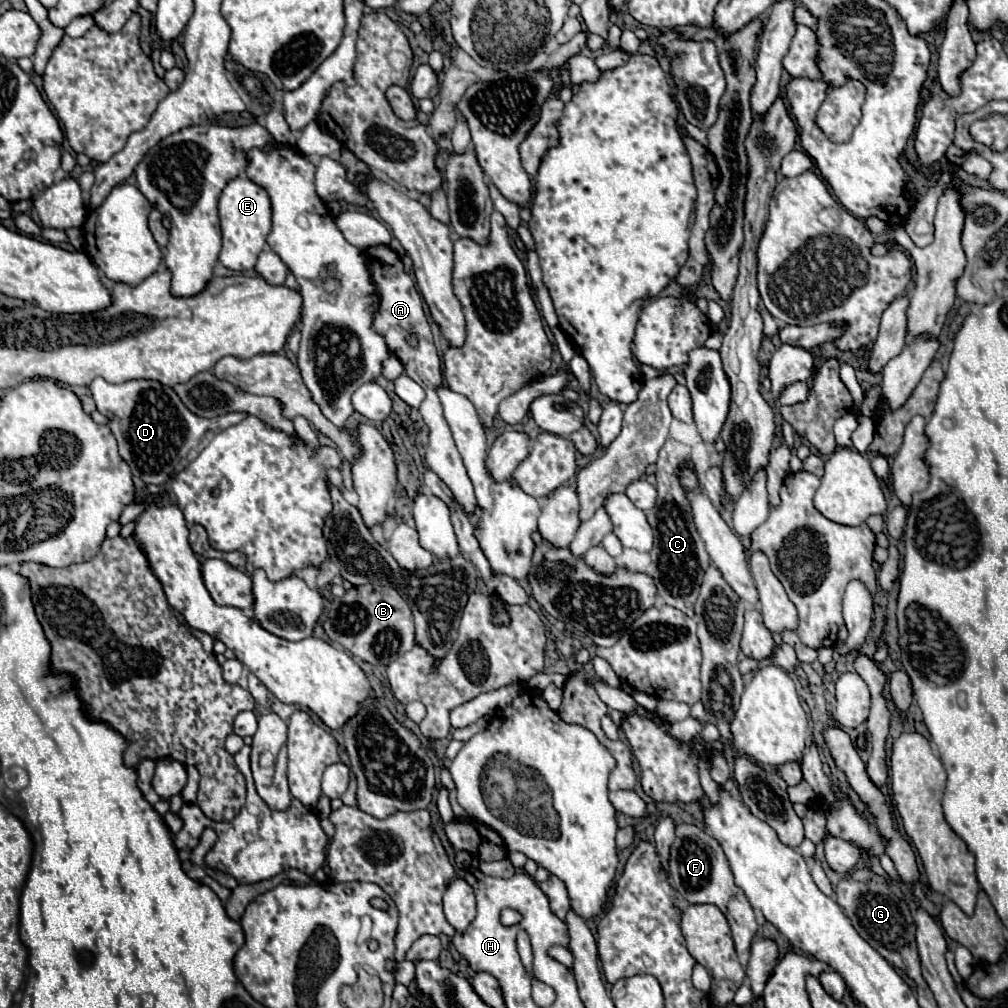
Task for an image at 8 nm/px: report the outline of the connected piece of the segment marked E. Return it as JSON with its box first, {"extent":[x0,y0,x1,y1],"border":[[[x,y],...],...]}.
{"extent":[219,177,271,271],"border":[[[237,177],[227,183],[219,197],[219,217],[221,217],[221,233],[223,247],[219,253],[219,261],[233,271],[249,271],[255,267],[259,253],[267,243],[267,235],[271,229],[271,205],[269,193],[261,189],[261,185],[253,185],[249,177]]]}

